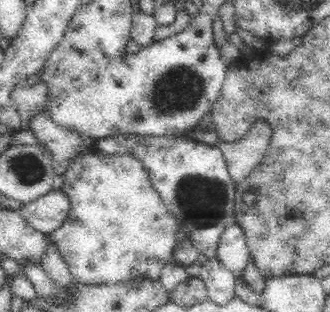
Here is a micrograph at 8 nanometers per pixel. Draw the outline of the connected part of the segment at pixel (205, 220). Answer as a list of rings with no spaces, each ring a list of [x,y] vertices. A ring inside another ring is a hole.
[[[121,134],[99,139],[93,148],[107,153],[134,149],[151,172],[155,190],[159,192],[166,208],[178,220],[179,239],[193,242],[199,253],[209,258],[214,257],[218,235],[227,224],[234,221],[236,185],[229,175],[224,156],[217,145],[204,144],[196,134],[182,137],[163,135],[153,138]]]

